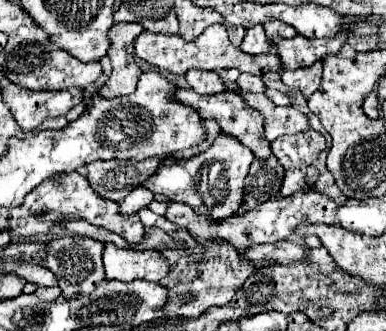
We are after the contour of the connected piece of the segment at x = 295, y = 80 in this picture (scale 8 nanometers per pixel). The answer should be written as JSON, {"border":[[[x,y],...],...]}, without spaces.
{"border":[[[317,61],[311,67],[303,67],[303,69],[295,69],[295,71],[281,71],[281,79],[287,87],[299,89],[303,93],[303,97],[311,97],[313,91],[321,83],[321,73],[323,73],[323,63]]]}

